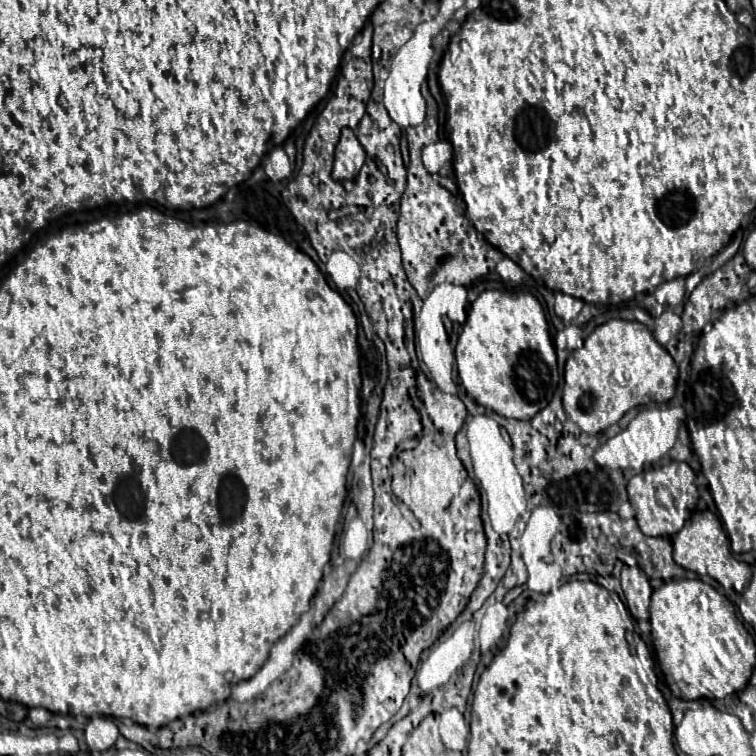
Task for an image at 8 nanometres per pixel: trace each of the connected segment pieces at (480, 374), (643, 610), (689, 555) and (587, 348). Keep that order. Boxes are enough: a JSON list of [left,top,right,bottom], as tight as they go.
[[455,289,559,419],[621,567,651,621],[673,511,751,593],[563,319,679,435]]

